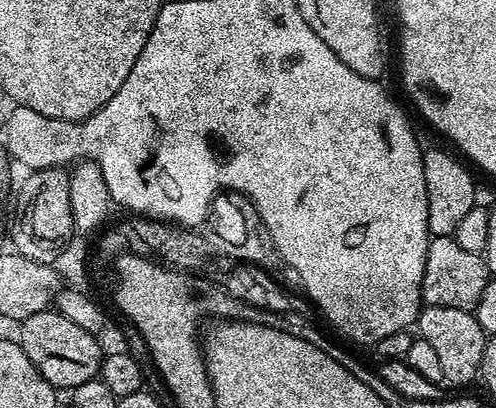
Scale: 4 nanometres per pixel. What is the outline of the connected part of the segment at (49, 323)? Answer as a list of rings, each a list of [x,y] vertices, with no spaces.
[[[58,311],[32,314],[21,321],[17,328],[17,343],[21,344],[24,354],[28,354],[32,366],[36,366],[36,370],[56,390],[72,390],[99,375],[104,355],[104,349],[98,345],[99,337],[84,330],[84,326],[76,326],[76,322],[64,318]]]

